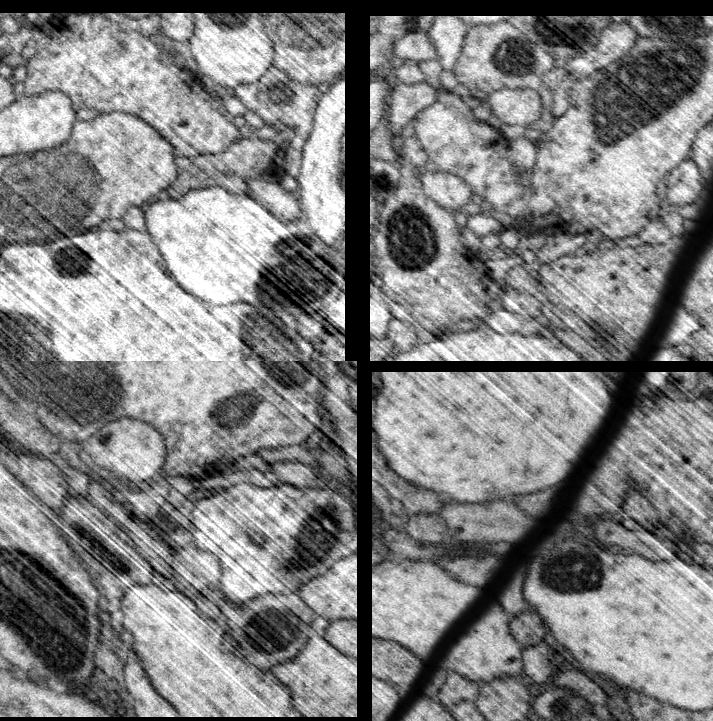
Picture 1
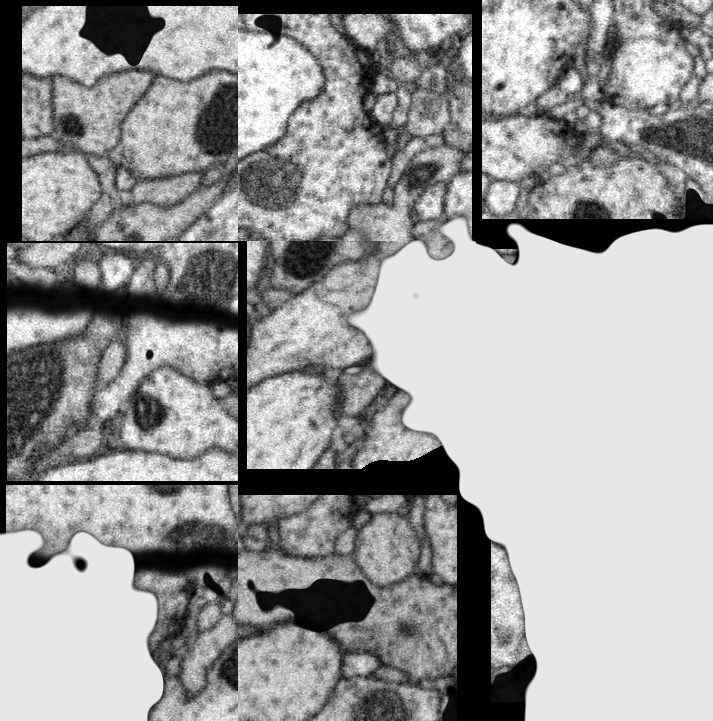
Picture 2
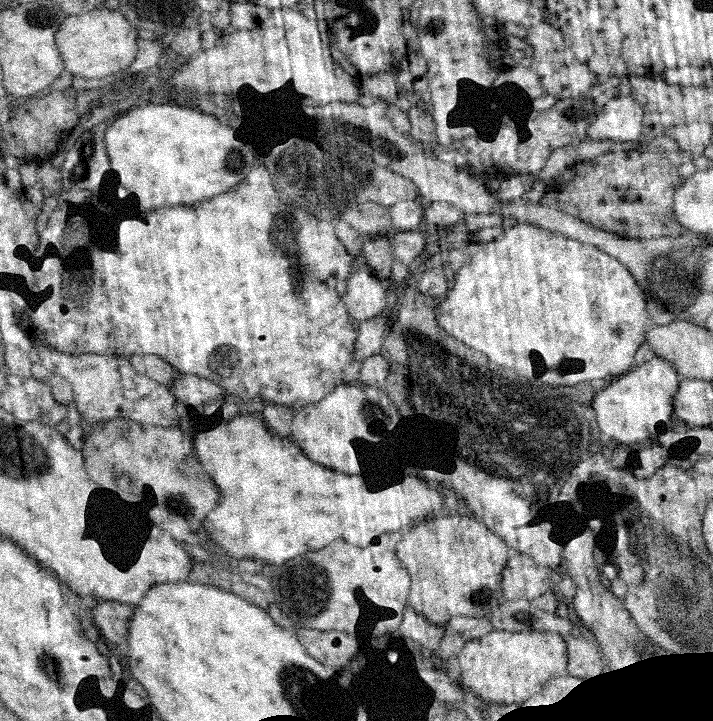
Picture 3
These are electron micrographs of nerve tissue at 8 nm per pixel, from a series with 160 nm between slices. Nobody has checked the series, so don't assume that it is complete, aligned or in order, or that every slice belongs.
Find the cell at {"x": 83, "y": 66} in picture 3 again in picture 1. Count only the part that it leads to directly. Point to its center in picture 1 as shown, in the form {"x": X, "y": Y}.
{"x": 34, "y": 124}

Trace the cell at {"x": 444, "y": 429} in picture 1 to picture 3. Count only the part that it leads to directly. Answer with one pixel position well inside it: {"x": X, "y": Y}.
{"x": 560, "y": 311}

